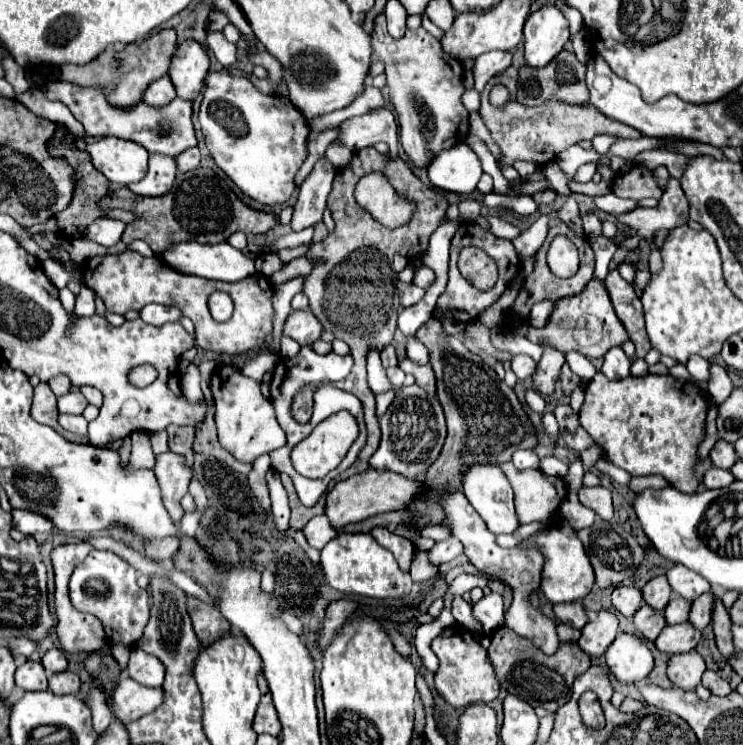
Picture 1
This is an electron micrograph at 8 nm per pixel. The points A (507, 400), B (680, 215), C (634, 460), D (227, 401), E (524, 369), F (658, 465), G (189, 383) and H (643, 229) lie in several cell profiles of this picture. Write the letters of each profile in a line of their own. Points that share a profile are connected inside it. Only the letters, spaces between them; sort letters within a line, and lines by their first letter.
A
B H
C F
D
E
G

